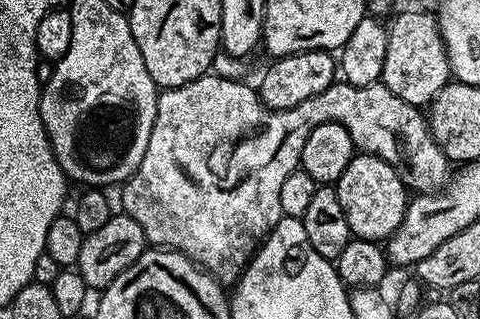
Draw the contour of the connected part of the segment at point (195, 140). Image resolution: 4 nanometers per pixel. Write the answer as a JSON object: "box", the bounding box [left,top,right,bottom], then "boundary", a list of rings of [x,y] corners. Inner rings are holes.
{"box":[121,74,451,286],"boundary":[[[206,74],[195,78],[195,82],[187,82],[187,86],[175,86],[164,89],[157,97],[157,113],[155,114],[155,124],[151,126],[151,138],[147,141],[147,151],[143,154],[143,162],[135,170],[135,174],[125,181],[121,192],[121,204],[124,215],[135,218],[139,226],[143,226],[143,234],[150,245],[158,248],[172,248],[174,252],[182,252],[184,256],[195,261],[200,268],[205,269],[210,276],[217,279],[217,283],[222,286],[236,285],[241,273],[249,264],[249,259],[256,254],[261,246],[262,240],[269,235],[269,232],[281,220],[281,207],[279,206],[279,193],[283,187],[283,182],[287,174],[291,174],[296,168],[301,167],[301,155],[303,145],[307,143],[307,138],[315,126],[323,126],[327,122],[341,124],[351,134],[351,142],[358,153],[378,156],[383,162],[387,162],[405,183],[406,189],[414,193],[435,192],[438,188],[444,188],[449,183],[451,175],[451,161],[445,157],[443,150],[435,142],[435,138],[429,129],[429,122],[426,113],[418,105],[411,102],[403,102],[399,94],[391,94],[387,86],[383,83],[372,84],[371,86],[351,86],[344,82],[335,82],[327,86],[315,98],[307,98],[307,102],[299,102],[299,106],[291,106],[287,110],[275,110],[268,108],[262,102],[258,89],[249,85],[245,80],[228,80],[219,78],[212,74]]]}

